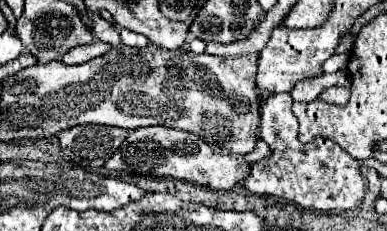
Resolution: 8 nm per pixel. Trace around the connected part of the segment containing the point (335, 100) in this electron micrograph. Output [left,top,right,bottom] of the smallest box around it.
[319,86,349,104]

